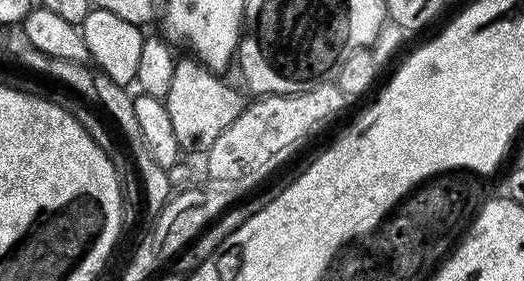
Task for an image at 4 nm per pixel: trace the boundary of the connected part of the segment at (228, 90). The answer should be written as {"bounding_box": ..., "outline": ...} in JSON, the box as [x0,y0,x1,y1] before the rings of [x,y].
{"bounding_box":[164,58,244,153],"outline":[[[193,58],[179,59],[174,66],[172,86],[168,86],[168,94],[164,97],[168,106],[168,115],[172,118],[172,126],[176,133],[176,142],[183,153],[210,151],[212,142],[236,122],[242,113],[244,99],[230,84],[222,81],[221,75],[209,72],[203,64]]]}

